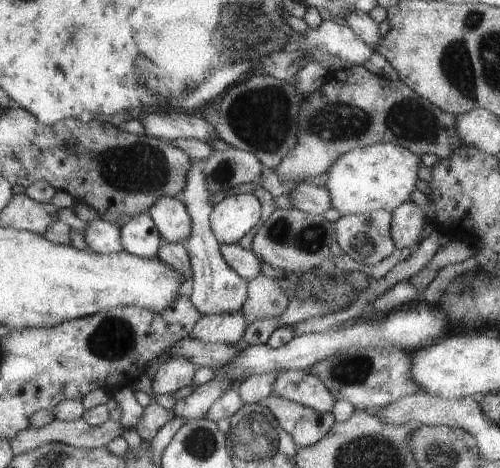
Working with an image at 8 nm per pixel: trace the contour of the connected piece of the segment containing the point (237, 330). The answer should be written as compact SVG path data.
M242 309L236 313L207 315L198 319L189 337L204 343L222 342L234 345L243 337L248 326Z

